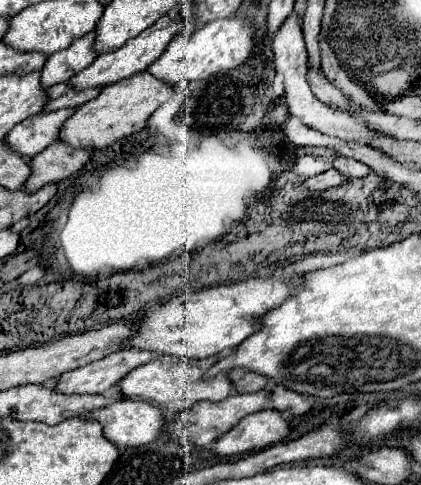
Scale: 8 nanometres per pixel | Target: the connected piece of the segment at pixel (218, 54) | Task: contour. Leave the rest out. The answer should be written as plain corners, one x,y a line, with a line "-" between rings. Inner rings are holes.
242,16
208,22
200,30
196,30
192,36
186,36
184,32
180,32
176,38
172,38
172,42
162,52
162,56
150,64
148,72
152,76
176,86
184,80
206,80
216,72
234,70
252,56
254,32
256,32
256,28
252,26
252,22

